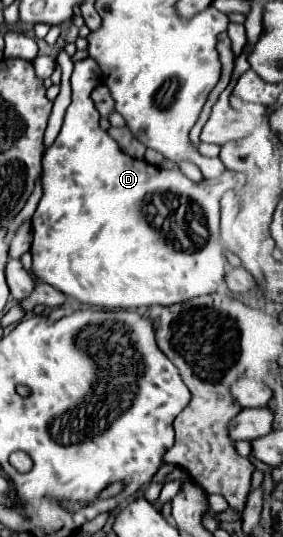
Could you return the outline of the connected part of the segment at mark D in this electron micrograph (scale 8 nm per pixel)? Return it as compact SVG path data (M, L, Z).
M84 59L74 63L74 73L72 73L72 103L66 109L66 117L64 117L64 125L56 137L56 141L52 143L52 147L44 153L44 175L42 175L42 189L44 195L38 203L38 209L32 217L32 271L34 275L60 289L64 295L88 303L88 305L98 305L98 307L110 307L110 309L136 309L136 307L148 307L148 305L174 305L174 303L182 303L186 299L194 299L200 295L210 295L214 291L222 291L224 289L224 277L226 277L226 247L220 241L220 199L226 193L226 189L232 189L236 185L238 179L244 181L242 173L232 173L226 171L222 177L218 179L204 179L200 183L192 183L186 175L180 173L180 169L172 169L172 171L164 171L158 169L142 159L134 159L126 153L122 153L122 149L118 147L118 143L98 125L98 111L94 109L94 103L90 99L92 89L100 83L100 67L98 63L94 63L94 59Z

